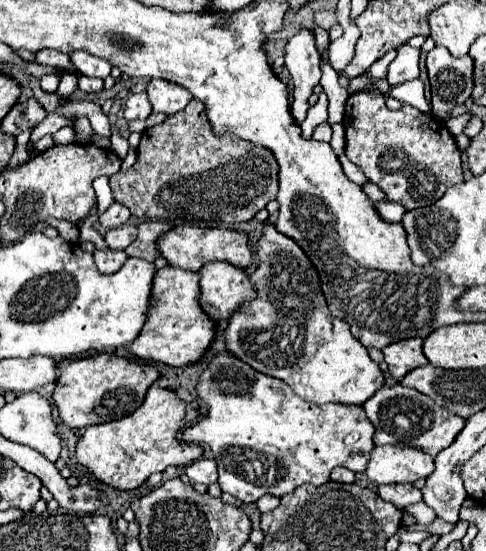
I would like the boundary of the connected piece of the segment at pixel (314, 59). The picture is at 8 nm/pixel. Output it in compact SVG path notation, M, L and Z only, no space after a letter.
M300 30L296 36L292 36L292 40L286 44L284 62L294 82L290 114L296 124L302 124L310 108L308 98L314 86L320 82L320 54L316 50L312 30Z

